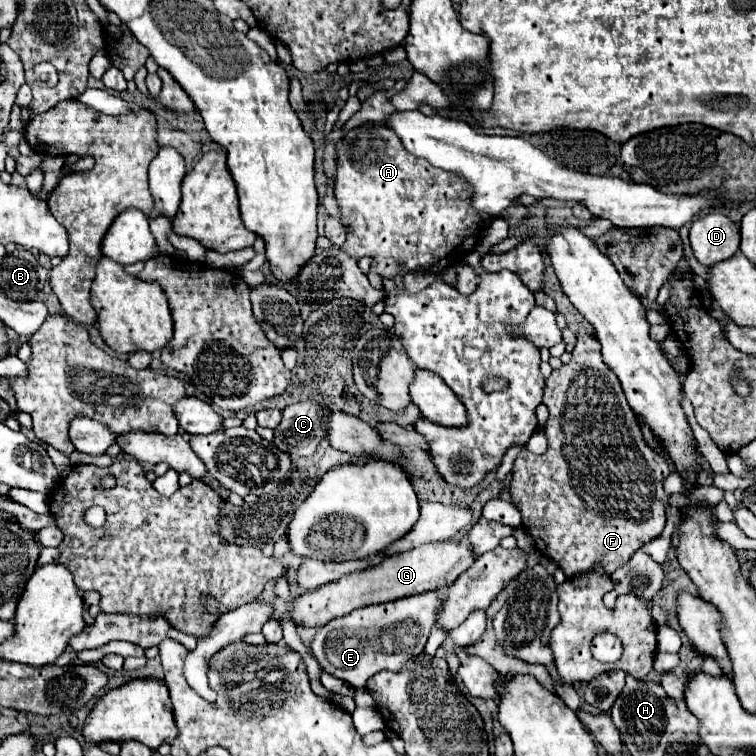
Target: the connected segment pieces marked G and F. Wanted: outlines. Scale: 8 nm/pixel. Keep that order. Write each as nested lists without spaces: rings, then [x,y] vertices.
[[[444,540],[436,544],[426,544],[396,556],[386,556],[380,564],[368,566],[360,572],[346,574],[340,580],[328,582],[320,588],[314,588],[310,592],[304,592],[292,598],[290,602],[280,598],[274,592],[274,584],[268,582],[256,600],[272,606],[272,616],[270,616],[272,620],[278,620],[278,622],[292,620],[296,626],[302,626],[302,628],[320,628],[330,620],[342,618],[360,606],[372,606],[372,604],[392,602],[406,596],[418,596],[432,590],[442,590],[444,586],[454,584],[474,564],[474,560],[476,560],[476,554],[468,542]]]
[[[584,330],[578,332],[578,344],[572,350],[570,362],[550,374],[544,388],[544,404],[550,412],[544,426],[548,450],[542,456],[522,450],[512,468],[514,480],[510,492],[520,508],[522,524],[536,540],[536,548],[552,558],[568,578],[586,574],[596,566],[612,574],[626,564],[634,550],[662,534],[666,524],[664,514],[670,506],[670,494],[664,490],[664,480],[670,474],[668,464],[664,464],[664,460],[642,440],[636,414],[626,402],[620,380],[602,362],[598,340]]]

